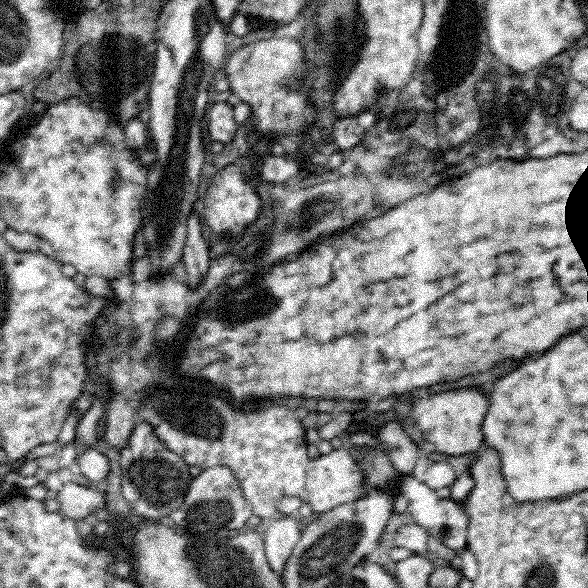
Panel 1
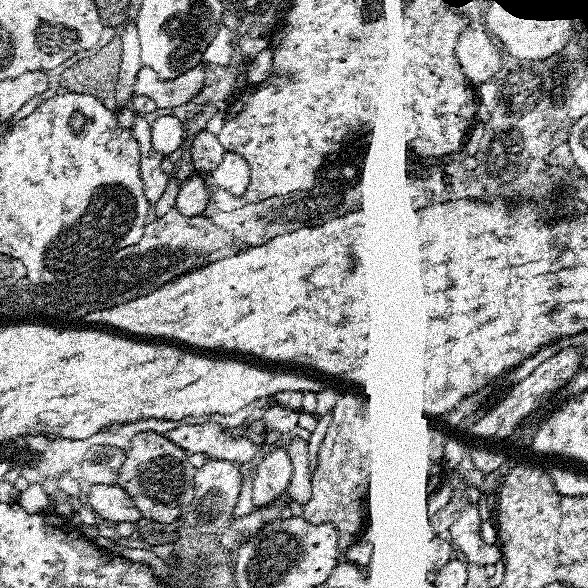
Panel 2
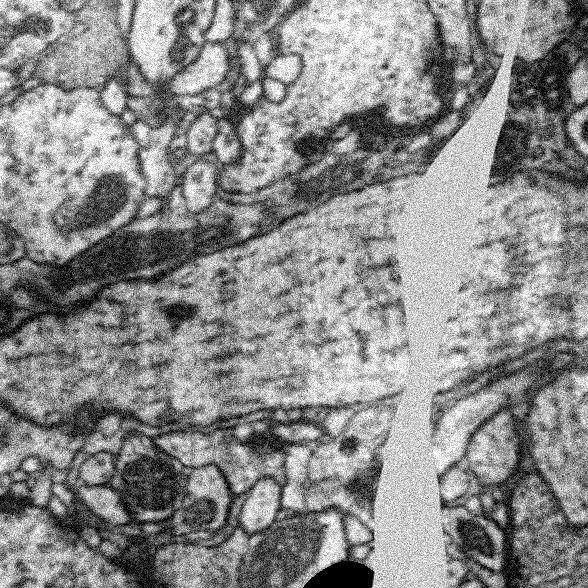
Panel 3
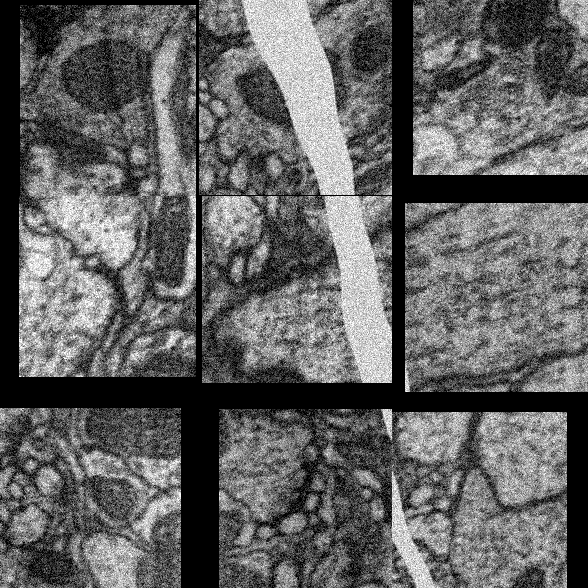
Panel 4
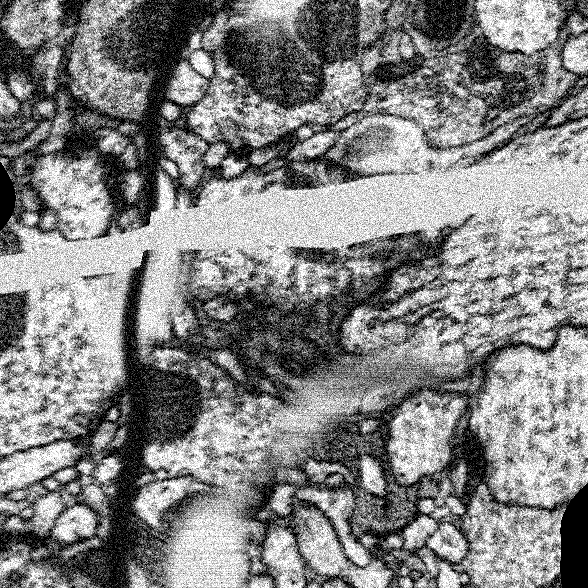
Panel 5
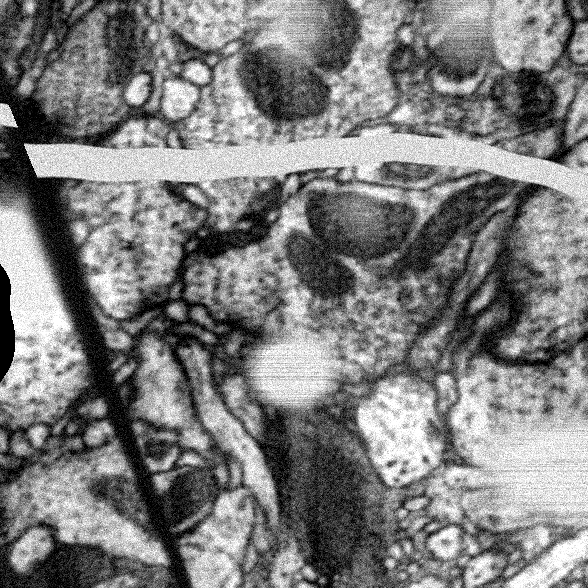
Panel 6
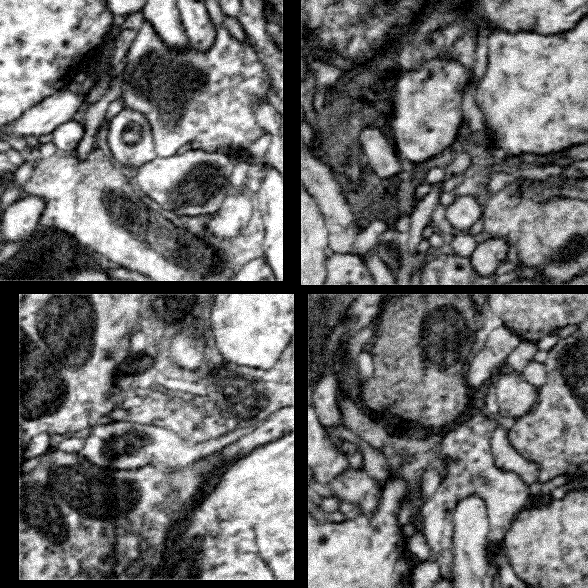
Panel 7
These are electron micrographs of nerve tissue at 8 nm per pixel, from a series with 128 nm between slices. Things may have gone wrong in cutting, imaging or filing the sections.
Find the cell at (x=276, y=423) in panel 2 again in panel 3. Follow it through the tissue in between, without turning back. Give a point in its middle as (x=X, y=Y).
(x=303, y=431)

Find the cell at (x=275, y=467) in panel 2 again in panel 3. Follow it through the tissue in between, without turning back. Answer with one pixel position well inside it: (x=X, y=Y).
(x=258, y=513)

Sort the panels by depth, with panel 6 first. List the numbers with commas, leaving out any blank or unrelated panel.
6, 7, 5, 4, 1, 3, 2

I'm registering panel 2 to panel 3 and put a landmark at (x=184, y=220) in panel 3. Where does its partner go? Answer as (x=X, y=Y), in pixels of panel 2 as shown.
(x=184, y=233)

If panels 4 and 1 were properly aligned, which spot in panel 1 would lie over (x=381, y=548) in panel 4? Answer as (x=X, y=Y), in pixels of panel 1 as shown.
(x=367, y=529)

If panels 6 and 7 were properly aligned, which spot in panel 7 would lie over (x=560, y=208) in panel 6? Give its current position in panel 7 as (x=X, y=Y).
(x=289, y=480)

